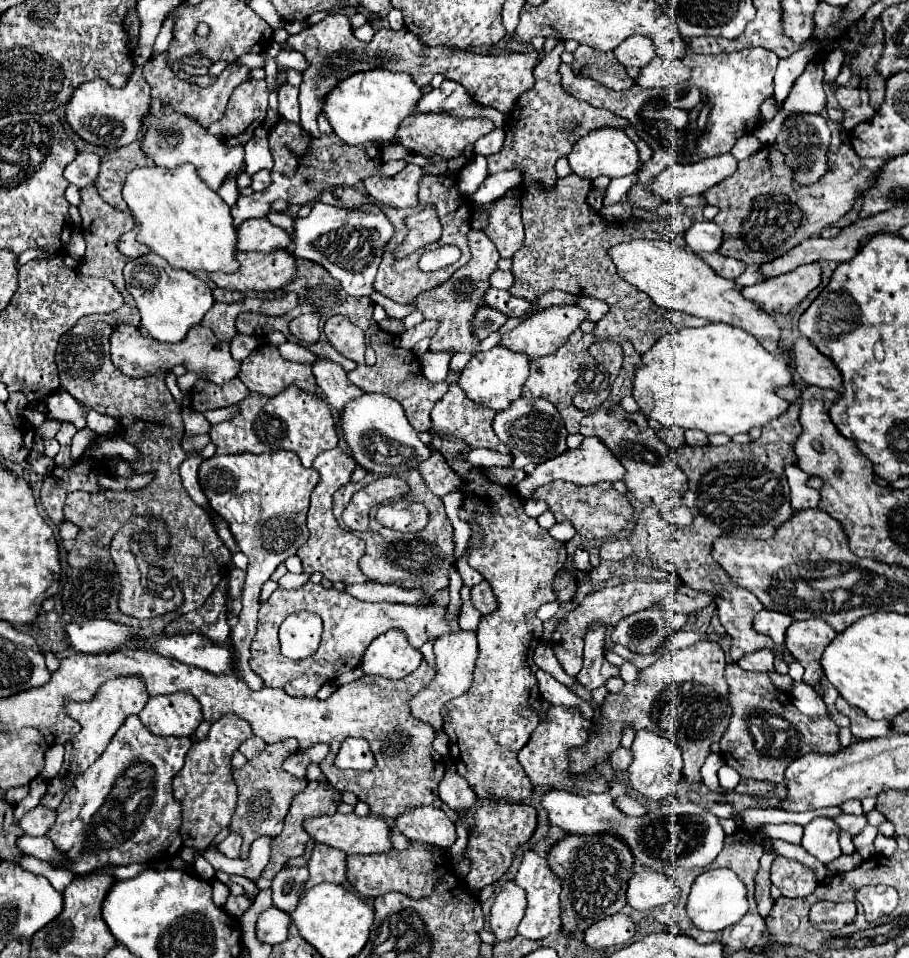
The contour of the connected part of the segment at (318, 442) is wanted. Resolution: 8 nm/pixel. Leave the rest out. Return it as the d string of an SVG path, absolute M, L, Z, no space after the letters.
M287 386L281 394L273 398L265 398L259 394L251 394L245 402L239 402L241 414L233 420L213 424L209 436L217 446L217 454L263 454L277 450L291 450L299 456L301 464L309 468L313 460L337 446L337 418L331 414L329 404L319 394L309 394L297 386Z

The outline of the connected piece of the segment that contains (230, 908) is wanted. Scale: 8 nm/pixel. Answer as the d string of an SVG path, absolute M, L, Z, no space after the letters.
M229 895L227 902L224 906L225 911L236 919L240 919L253 904L245 895L234 896Z

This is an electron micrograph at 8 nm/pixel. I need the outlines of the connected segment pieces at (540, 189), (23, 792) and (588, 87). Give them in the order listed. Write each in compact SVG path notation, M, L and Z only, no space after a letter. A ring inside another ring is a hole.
M569 174L559 178L555 186L531 186L525 190L521 206L523 206L523 226L525 226L525 244L513 256L513 276L515 284L509 288L509 294L515 298L523 298L527 302L535 302L547 290L565 290L577 296L595 296L609 304L609 314L605 320L599 320L595 327L595 336L599 338L625 338L629 340L639 354L645 354L653 342L663 338L673 330L673 326L665 320L665 308L655 306L647 294L631 286L617 274L615 264L609 260L607 250L619 242L627 242L633 238L659 238L673 242L675 246L685 246L685 230L691 226L691 218L675 216L665 222L649 222L643 220L637 228L607 224L597 212L587 206L587 194L591 190L591 182L579 178L577 174Z
M29 786L19 787L18 789L11 789L5 794L5 800L12 805L18 804L29 793Z
M745 48L739 52L723 52L723 54L687 52L683 62L691 68L691 78L685 84L681 84L677 88L677 92L673 88L641 88L639 84L635 84L629 90L615 92L611 88L601 86L593 78L575 74L567 64L561 64L561 68L559 68L563 82L565 82L565 90L569 90L573 96L589 102L595 108L603 106L603 108L611 110L613 114L629 120L637 128L639 136L653 148L651 160L647 160L641 166L641 170L637 172L639 182L625 196L625 202L631 204L633 208L655 210L665 202L661 196L653 194L649 190L649 186L651 186L653 178L667 166L693 164L693 162L701 162L703 158L709 158L709 156L727 154L735 146L737 138L755 130L759 106L763 104L763 100L767 96L773 94L773 76L775 76L779 58L777 58L777 54L773 54L765 48ZM689 86L695 86L701 92L701 96L707 100L709 116L707 116L707 122L703 128L687 122L683 130L677 130L675 126L671 126L671 122L665 118L663 112L667 108L673 108L673 102L679 100L683 96L683 90L687 90Z

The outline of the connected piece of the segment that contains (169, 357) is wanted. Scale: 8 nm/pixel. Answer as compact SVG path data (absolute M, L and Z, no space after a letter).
M119 324L111 332L111 360L115 368L127 374L129 378L143 378L155 372L165 372L177 364L183 364L189 372L203 372L203 368L207 368L205 372L209 382L225 384L235 378L241 370L241 362L237 362L229 352L229 344L217 340L215 334L205 326L193 326L185 336L185 340L179 344L165 344L145 336L139 326Z

